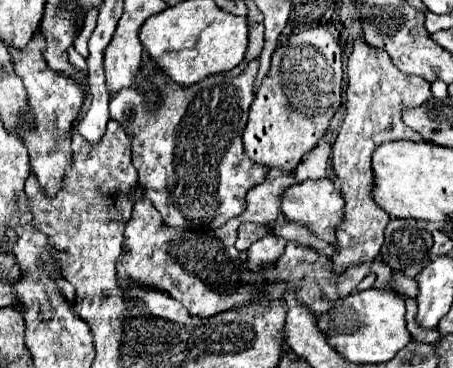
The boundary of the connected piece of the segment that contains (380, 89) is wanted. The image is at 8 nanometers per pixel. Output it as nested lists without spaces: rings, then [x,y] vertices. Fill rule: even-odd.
[[[359,34],[353,52],[347,62],[347,114],[333,142],[333,170],[341,180],[341,192],[345,198],[345,222],[337,230],[337,256],[333,256],[333,268],[337,272],[345,270],[349,264],[373,262],[385,242],[385,226],[389,222],[389,214],[375,202],[375,174],[373,174],[373,152],[383,142],[395,140],[411,140],[425,142],[425,138],[405,126],[401,114],[405,110],[413,110],[427,100],[431,100],[431,84],[419,76],[407,76],[391,62],[385,50],[369,46]]]

